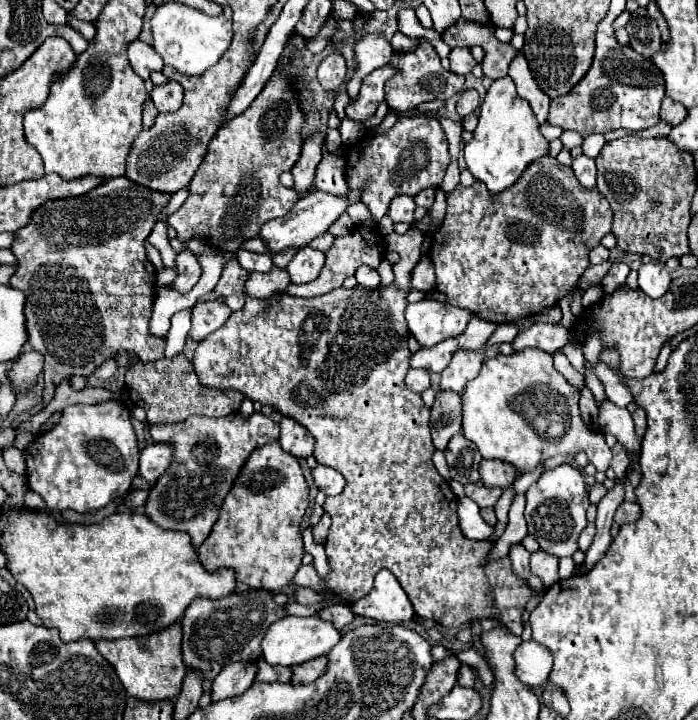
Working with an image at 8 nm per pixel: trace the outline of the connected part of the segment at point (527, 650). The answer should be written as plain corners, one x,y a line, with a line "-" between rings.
523,641
515,653
515,675
525,685
543,685
553,665
551,653
537,641

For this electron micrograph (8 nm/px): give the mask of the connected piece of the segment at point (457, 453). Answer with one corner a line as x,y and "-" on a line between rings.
455,435
445,447
445,457
449,463
451,479
459,483
477,483
479,481
479,463
481,453
477,451
475,443
469,443
465,435

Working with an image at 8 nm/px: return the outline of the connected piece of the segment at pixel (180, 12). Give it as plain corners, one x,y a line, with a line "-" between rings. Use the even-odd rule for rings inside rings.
167,1
161,7
157,7
153,19
151,19
151,31
153,31
153,49
161,55
165,65
175,67
183,75
199,75
213,67
217,59
227,51
233,29
231,21
221,17
209,17
193,7

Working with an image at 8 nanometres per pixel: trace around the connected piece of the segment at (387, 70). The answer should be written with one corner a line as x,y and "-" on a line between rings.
389,65
379,67
377,71
369,73
363,79
361,93
359,93
357,101
347,105
347,109
345,109
347,117
355,119
359,123
365,123
367,119
371,119
375,115
377,105
383,101
383,85
385,85
385,81
389,81
395,73
397,73
397,69
389,67

